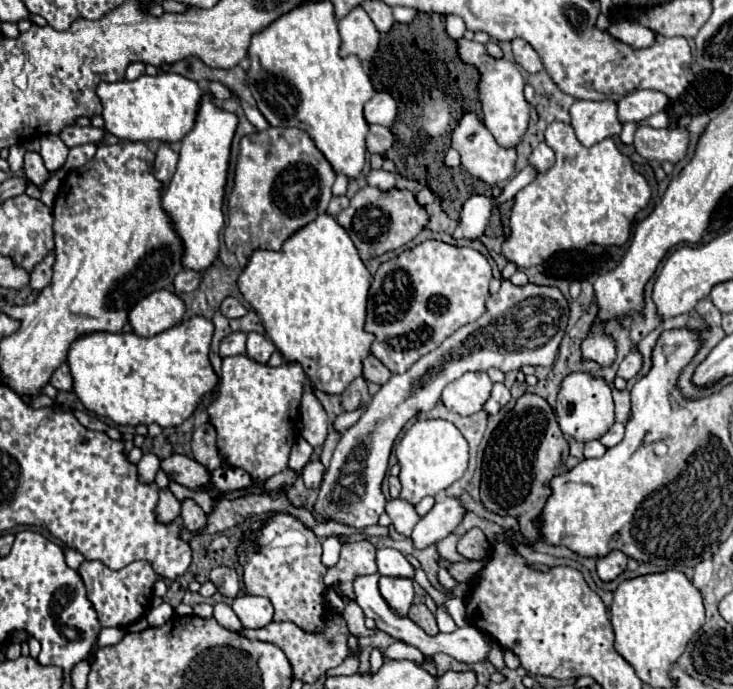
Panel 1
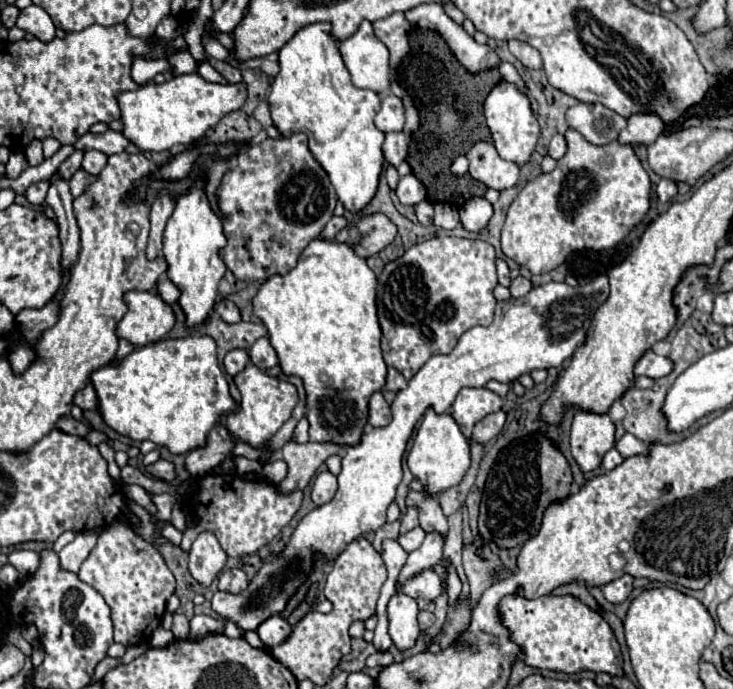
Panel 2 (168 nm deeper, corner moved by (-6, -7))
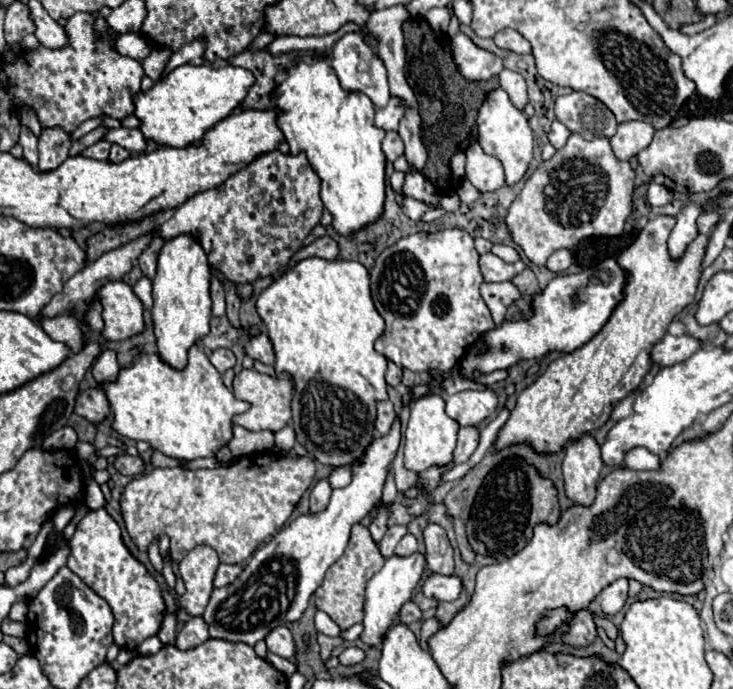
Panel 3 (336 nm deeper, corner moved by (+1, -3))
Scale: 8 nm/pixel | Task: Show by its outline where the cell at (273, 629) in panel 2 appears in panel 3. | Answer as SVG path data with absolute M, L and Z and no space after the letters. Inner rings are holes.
M277 626L273 628L267 636L265 636L265 644L271 652L283 656L283 658L293 658L295 656L295 642L291 632L287 630L287 626Z

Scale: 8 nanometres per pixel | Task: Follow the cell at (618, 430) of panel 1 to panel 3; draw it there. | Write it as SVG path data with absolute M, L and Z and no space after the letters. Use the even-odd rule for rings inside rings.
M631 448L627 454L625 454L625 464L631 468L631 470L655 470L659 468L659 456L649 452L647 448Z

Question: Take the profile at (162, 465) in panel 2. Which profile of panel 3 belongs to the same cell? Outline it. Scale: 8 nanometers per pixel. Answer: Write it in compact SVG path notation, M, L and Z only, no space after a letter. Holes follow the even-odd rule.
M119 454L115 460L115 468L125 474L125 476L137 476L145 470L145 462L137 456L129 456L129 454Z

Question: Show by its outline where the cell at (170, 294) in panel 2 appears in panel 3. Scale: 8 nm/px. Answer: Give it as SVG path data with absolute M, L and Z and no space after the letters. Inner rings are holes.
M141 278L135 286L133 286L135 296L143 302L145 308L153 308L153 298L151 298L151 280L149 278Z

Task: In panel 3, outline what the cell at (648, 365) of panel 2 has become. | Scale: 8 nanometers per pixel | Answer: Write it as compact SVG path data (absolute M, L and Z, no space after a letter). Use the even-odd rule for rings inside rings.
M665 334L653 348L651 348L651 360L659 366L659 368L665 368L665 366L671 366L671 364L677 364L679 360L685 360L687 356L691 356L691 352L699 350L699 342L695 338L689 338L689 336L671 336L671 334Z

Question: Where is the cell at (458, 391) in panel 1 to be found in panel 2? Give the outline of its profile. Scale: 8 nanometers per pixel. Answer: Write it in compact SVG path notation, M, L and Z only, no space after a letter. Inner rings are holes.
M464 388L452 404L452 416L462 428L472 428L484 416L498 412L504 400L488 388Z

